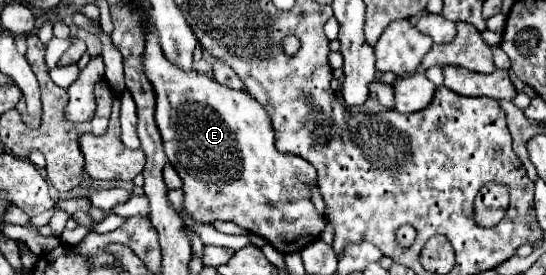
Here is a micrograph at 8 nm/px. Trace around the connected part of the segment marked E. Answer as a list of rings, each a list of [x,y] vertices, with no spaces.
[[[152,18],[146,22],[144,38],[144,74],[156,94],[156,126],[164,142],[164,152],[184,182],[182,214],[202,224],[230,220],[240,228],[262,236],[282,254],[298,252],[306,242],[316,240],[326,226],[326,220],[318,216],[314,204],[310,202],[308,184],[316,180],[316,168],[310,162],[304,162],[300,156],[280,154],[276,150],[274,130],[268,122],[268,114],[264,114],[264,108],[248,92],[228,90],[206,74],[182,70],[168,62],[160,48]]]

